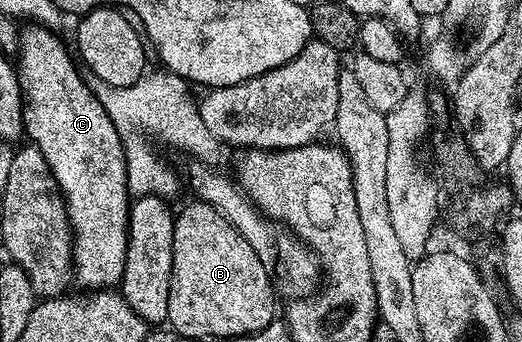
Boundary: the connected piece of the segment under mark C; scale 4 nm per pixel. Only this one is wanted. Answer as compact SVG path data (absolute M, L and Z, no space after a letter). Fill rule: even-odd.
M28 24L19 31L16 51L16 76L23 93L24 131L27 139L46 158L68 211L72 227L72 267L74 280L84 290L108 290L119 285L124 273L128 249L128 209L130 195L127 186L127 158L123 142L109 114L97 96L90 91L63 42L53 29Z

